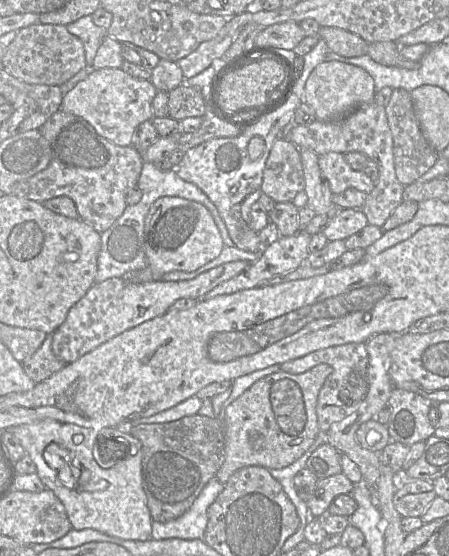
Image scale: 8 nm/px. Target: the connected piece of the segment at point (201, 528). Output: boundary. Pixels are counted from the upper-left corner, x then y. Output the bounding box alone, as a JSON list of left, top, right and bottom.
[151,476,223,540]

